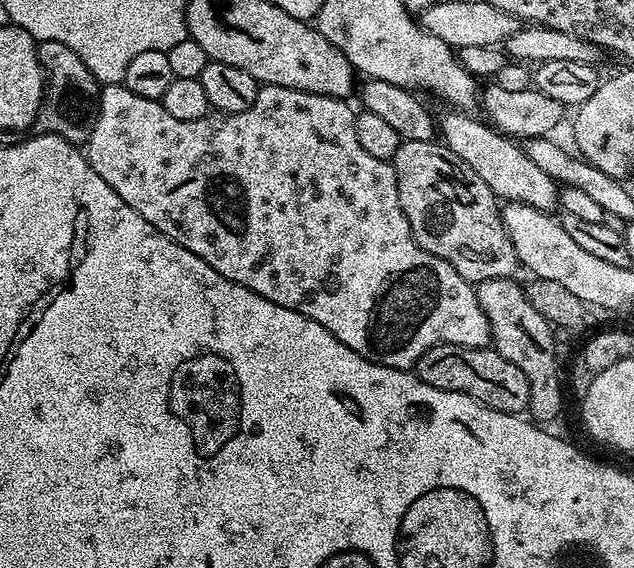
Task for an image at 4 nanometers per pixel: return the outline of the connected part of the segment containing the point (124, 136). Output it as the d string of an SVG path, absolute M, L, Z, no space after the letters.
M109 83L100 93L94 129L86 144L86 158L94 173L98 173L98 177L102 177L102 181L106 181L106 185L110 185L110 189L114 189L114 193L118 193L118 197L130 205L130 209L142 213L142 217L146 217L154 229L178 245L190 249L190 253L202 257L202 261L206 261L210 269L222 273L222 277L258 293L258 297L266 297L266 301L274 301L274 305L282 305L282 309L294 309L302 313L302 317L318 321L322 329L334 333L342 345L354 349L354 353L362 357L407 371L415 368L422 353L434 345L453 343L467 347L489 346L492 330L486 321L486 313L482 313L478 305L475 286L467 283L462 273L454 269L454 265L442 261L442 257L434 257L434 253L418 245L410 229L410 221L406 221L406 213L402 213L396 170L389 160L370 157L370 153L362 149L354 129L356 111L350 104L343 99L306 93L302 89L264 85L261 86L254 105L250 105L246 113L234 113L220 118L205 117L198 121L178 121L178 117L170 117L170 113L166 113L163 102L138 97L119 83Z

